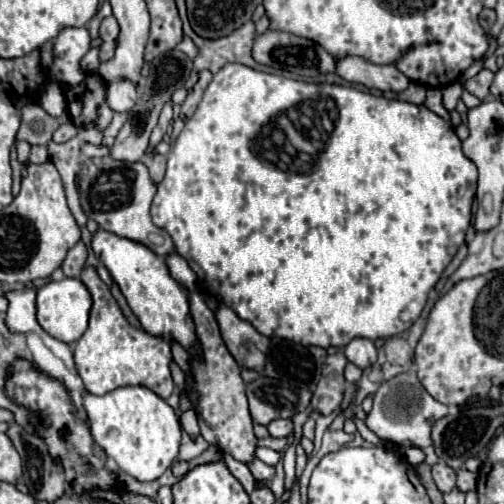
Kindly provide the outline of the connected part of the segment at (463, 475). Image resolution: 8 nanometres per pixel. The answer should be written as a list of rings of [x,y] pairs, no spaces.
[[[467,469],[457,471],[457,487],[461,491],[473,491],[477,485],[477,473],[471,473]]]

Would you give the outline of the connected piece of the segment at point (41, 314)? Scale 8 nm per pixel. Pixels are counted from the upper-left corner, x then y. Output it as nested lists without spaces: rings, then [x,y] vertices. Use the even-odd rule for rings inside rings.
[[[65,277],[61,281],[51,281],[37,289],[37,319],[39,319],[41,327],[51,337],[63,339],[65,343],[77,341],[85,333],[91,305],[93,305],[91,293],[85,287],[85,283],[77,277]]]

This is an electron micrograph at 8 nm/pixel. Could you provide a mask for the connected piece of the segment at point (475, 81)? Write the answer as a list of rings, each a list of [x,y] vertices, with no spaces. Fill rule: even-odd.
[[[483,67],[475,77],[471,77],[469,81],[465,81],[465,89],[467,89],[469,93],[473,93],[475,97],[485,99],[485,97],[489,95],[489,85],[491,85],[491,81],[493,81],[493,73]]]

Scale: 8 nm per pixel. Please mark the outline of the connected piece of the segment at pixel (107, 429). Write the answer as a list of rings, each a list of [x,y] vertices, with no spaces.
[[[119,387],[105,395],[85,395],[85,411],[95,443],[137,481],[161,477],[177,459],[181,425],[173,407],[147,387]]]

